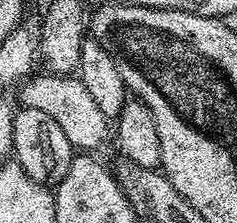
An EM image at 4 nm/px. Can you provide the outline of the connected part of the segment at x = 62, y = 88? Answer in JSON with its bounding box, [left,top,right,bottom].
[21,73,112,153]

